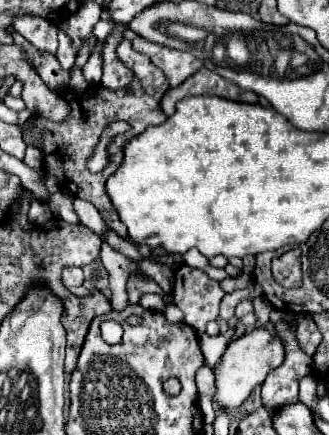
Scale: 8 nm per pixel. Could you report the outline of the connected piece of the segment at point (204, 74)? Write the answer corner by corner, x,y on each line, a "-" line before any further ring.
208,68
198,70
196,74
192,74
188,80
184,80
180,86
170,88
170,92
166,92
160,100
160,108
166,116
174,114
174,106
178,100
186,98
186,96
200,96
200,94
210,94
210,96
220,96
226,100
236,100
236,102
248,102
248,104
256,104
258,96
250,90
240,90
236,84
230,84
228,80
222,80
222,76
218,76
216,72
210,72

